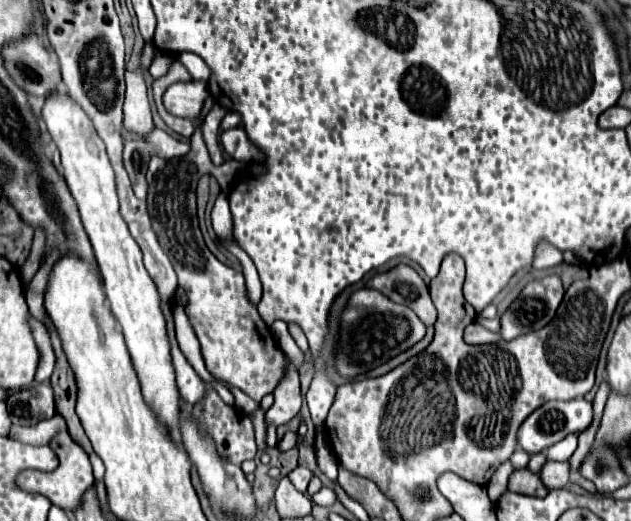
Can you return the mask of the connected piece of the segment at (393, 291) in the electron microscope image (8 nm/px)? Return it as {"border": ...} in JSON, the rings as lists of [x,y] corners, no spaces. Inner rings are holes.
{"border":[[[399,263],[397,267],[393,267],[385,273],[373,275],[367,281],[367,287],[377,289],[391,301],[413,309],[425,327],[433,325],[437,319],[437,311],[429,297],[429,289],[425,285],[425,281],[417,275],[415,269],[411,269],[405,263]]]}

